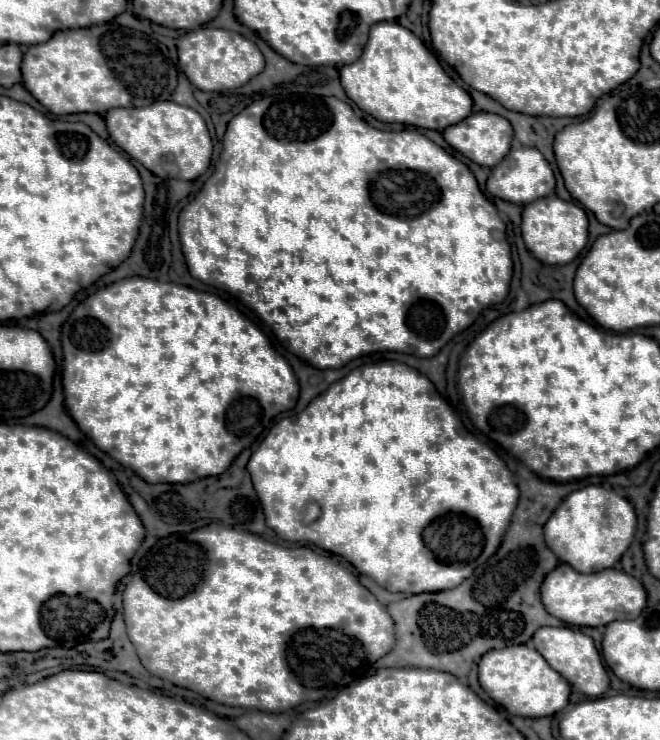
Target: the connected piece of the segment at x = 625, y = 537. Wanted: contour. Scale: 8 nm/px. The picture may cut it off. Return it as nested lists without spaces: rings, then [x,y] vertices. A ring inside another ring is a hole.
[[[585,486],[571,492],[545,522],[545,542],[559,560],[577,572],[601,572],[613,568],[629,548],[635,534],[635,510],[627,498],[605,486]]]

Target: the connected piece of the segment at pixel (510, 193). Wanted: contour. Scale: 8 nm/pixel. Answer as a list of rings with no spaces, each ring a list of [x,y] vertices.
[[[515,148],[511,150],[505,160],[501,160],[501,164],[493,166],[489,178],[487,178],[487,192],[495,198],[501,198],[505,202],[513,202],[513,204],[529,204],[533,200],[539,200],[543,196],[553,194],[555,190],[555,176],[551,166],[547,164],[547,160],[543,158],[543,154],[537,148]]]

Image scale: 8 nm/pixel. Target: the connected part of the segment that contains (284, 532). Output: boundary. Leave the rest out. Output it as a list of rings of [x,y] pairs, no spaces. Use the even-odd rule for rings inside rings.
[[[380,361],[363,365],[353,370],[349,376],[345,376],[343,380],[331,384],[327,392],[313,398],[309,406],[295,418],[281,418],[263,438],[259,448],[251,454],[247,462],[247,472],[251,474],[253,488],[263,506],[265,522],[271,530],[277,532],[279,538],[291,543],[311,542],[321,550],[345,558],[361,574],[369,576],[389,592],[405,592],[405,594],[441,592],[441,590],[455,588],[465,578],[469,578],[473,570],[489,556],[493,556],[493,552],[499,548],[501,538],[511,522],[513,510],[519,500],[519,488],[515,486],[513,474],[509,472],[507,464],[489,445],[479,442],[476,436],[465,430],[465,426],[455,416],[451,406],[437,394],[429,378],[425,378],[415,368],[409,368],[407,364],[397,361]]]

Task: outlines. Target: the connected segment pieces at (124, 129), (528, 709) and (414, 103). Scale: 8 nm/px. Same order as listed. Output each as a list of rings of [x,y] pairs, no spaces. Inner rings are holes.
[[[165,100],[145,108],[111,108],[105,114],[105,124],[113,142],[155,176],[195,180],[209,168],[211,136],[201,114],[189,106]]]
[[[525,644],[485,652],[485,656],[479,660],[479,682],[481,688],[509,714],[523,718],[557,714],[567,706],[571,692],[567,680],[555,672],[535,648],[529,648]]]
[[[377,22],[371,26],[363,54],[339,70],[345,94],[367,114],[387,124],[405,124],[443,132],[471,114],[471,96],[457,86],[425,44],[397,22]]]

